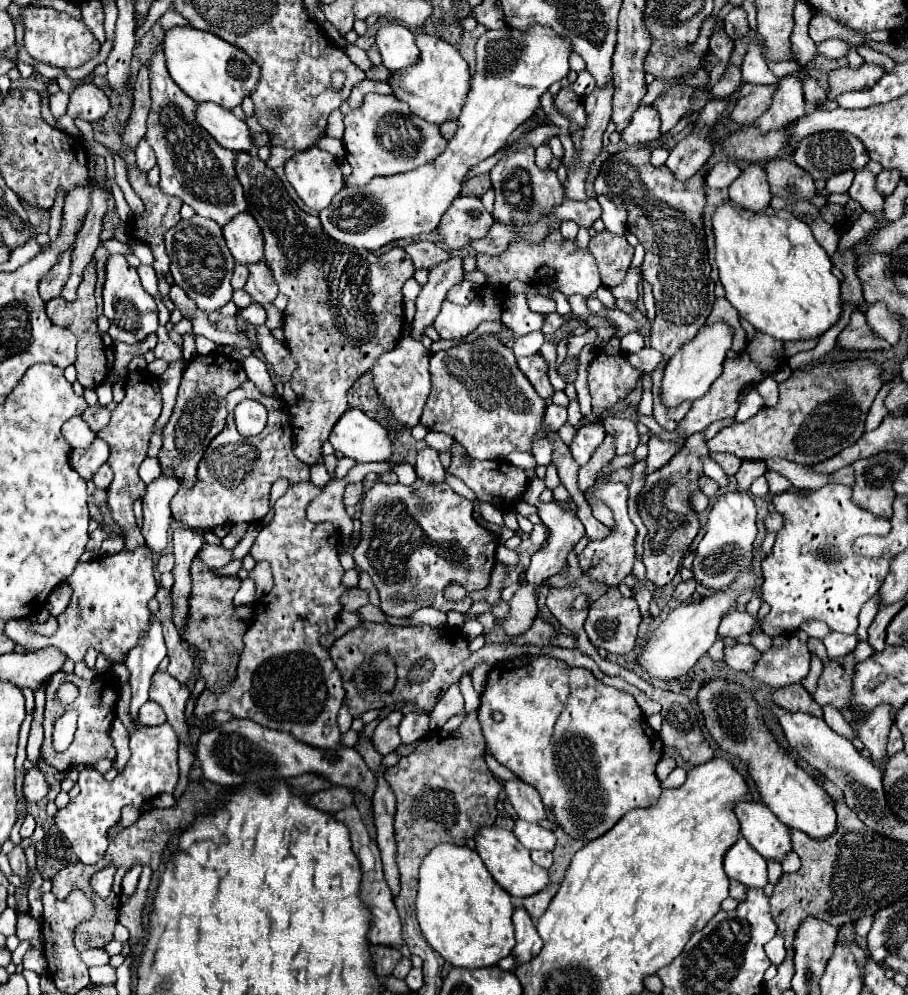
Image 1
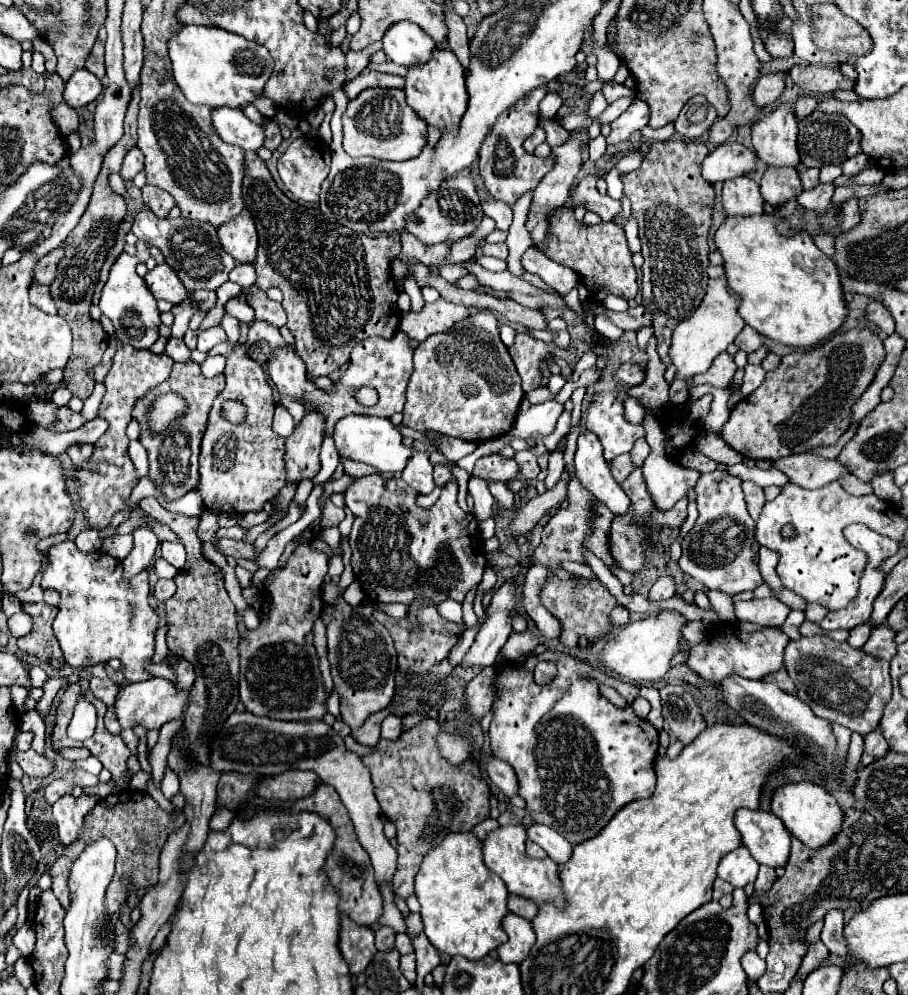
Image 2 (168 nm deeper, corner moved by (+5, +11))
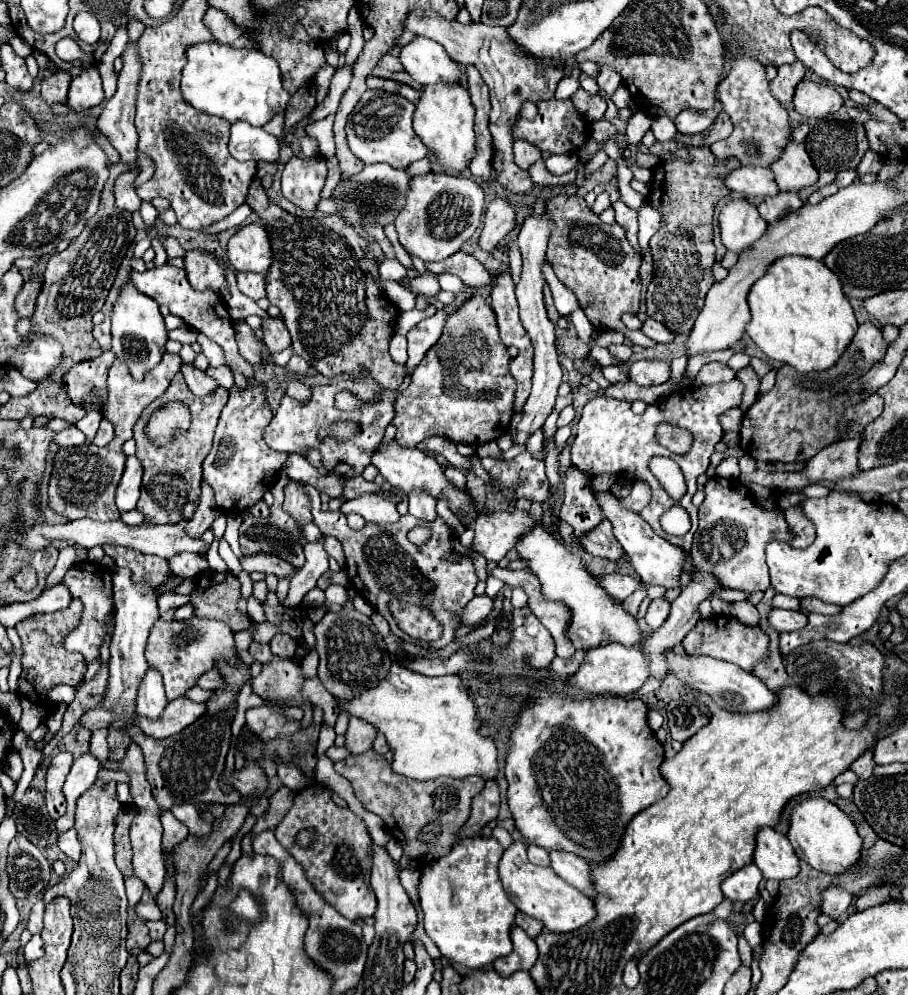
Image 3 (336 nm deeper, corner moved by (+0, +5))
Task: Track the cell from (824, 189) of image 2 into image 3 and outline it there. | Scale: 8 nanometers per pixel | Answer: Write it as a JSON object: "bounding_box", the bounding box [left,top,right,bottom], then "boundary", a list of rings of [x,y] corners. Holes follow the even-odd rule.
{"bounding_box":[858,149,882,177],"boundary":[[[868,149],[866,155],[864,155],[864,159],[858,165],[858,177],[864,175],[864,173],[878,173],[880,167],[882,167],[882,157],[876,155],[872,149]]]}

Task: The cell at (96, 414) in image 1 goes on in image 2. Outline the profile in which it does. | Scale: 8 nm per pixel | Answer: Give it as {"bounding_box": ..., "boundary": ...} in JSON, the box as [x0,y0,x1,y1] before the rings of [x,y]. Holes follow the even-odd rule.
{"bounding_box":[53,407,87,431],"boundary":[[[61,407],[59,409],[59,423],[53,427],[55,431],[69,431],[69,429],[79,429],[87,423],[87,419],[77,413],[77,411],[71,411],[69,407]]]}

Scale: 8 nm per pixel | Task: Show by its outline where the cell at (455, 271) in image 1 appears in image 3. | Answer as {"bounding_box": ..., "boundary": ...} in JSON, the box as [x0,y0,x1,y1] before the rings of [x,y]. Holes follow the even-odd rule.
{"bounding_box":[478,197,516,253],"boundary":[[[496,197],[494,201],[488,203],[486,213],[484,213],[484,229],[480,235],[478,245],[492,253],[506,237],[508,233],[516,227],[516,213],[510,207],[510,203],[506,199]]]}

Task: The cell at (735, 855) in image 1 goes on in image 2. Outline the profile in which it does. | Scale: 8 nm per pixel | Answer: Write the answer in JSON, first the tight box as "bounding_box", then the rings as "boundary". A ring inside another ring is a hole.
{"bounding_box":[717,845,759,887],"boundary":[[[739,845],[735,851],[721,857],[717,875],[729,881],[733,887],[745,887],[747,883],[755,881],[757,869],[759,869],[759,863],[751,857],[747,847]]]}

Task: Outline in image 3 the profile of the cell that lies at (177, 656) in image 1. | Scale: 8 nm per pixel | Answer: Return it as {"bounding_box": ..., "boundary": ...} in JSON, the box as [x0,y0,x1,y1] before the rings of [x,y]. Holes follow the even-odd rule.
{"bounding_box":[198,669,224,691],"boundary":[[[212,669],[212,671],[204,673],[204,677],[200,677],[198,685],[204,687],[204,689],[212,689],[212,691],[216,691],[216,689],[222,689],[222,687],[224,687],[224,677],[222,677],[220,671],[216,673],[216,669]]]}

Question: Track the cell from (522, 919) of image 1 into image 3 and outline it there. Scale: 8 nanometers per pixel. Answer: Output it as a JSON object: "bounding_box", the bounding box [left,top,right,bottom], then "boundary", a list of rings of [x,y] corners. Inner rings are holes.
{"bounding_box":[494,927,538,977],"boundary":[[[520,927],[512,929],[512,945],[514,949],[510,955],[494,961],[494,969],[502,977],[512,975],[514,971],[528,971],[536,963],[536,957],[538,957],[536,943]]]}

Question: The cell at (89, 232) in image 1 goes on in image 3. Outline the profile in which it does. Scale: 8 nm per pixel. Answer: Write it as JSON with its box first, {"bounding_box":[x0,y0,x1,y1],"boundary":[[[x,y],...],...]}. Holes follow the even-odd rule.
{"bounding_box":[14,279,42,317],"boundary":[[[40,279],[24,283],[22,291],[16,295],[16,301],[14,301],[14,311],[18,313],[18,317],[30,317],[34,313],[34,305],[36,305],[40,287],[42,287]]]}

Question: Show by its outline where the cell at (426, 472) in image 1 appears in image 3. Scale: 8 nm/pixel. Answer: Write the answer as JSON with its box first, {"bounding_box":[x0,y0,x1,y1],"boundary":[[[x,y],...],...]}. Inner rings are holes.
{"bounding_box":[408,493,436,521],"boundary":[[[410,493],[408,495],[408,513],[416,519],[434,521],[436,519],[436,501],[426,493]]]}

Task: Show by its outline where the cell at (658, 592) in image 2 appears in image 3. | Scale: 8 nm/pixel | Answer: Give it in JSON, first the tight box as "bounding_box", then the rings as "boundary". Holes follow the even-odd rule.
{"bounding_box":[644,597,670,629],"boundary":[[[660,597],[660,599],[654,599],[650,603],[644,619],[646,619],[646,623],[648,623],[650,629],[656,629],[656,627],[660,627],[666,621],[668,613],[670,613],[670,603],[664,597]]]}

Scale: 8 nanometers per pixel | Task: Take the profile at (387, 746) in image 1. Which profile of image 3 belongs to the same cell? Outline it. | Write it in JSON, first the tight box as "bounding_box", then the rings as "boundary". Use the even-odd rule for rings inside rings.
{"bounding_box":[344,719,376,755],"boundary":[[[350,719],[344,747],[346,747],[352,755],[360,755],[360,753],[366,753],[366,751],[372,747],[374,737],[376,737],[376,729],[368,727],[366,721]]]}

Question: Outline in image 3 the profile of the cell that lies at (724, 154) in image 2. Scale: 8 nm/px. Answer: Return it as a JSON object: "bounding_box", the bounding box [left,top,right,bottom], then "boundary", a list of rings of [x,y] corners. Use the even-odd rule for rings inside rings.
{"bounding_box":[724,167,780,197],"boundary":[[[740,167],[732,171],[724,183],[728,189],[736,193],[744,193],[748,197],[774,197],[780,193],[774,173],[764,167]]]}

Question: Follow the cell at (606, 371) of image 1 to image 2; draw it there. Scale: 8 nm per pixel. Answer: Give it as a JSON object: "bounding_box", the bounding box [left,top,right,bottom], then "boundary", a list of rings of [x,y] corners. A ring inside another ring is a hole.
{"bounding_box":[613,363,645,387],"boundary":[[[621,363],[613,375],[615,375],[621,383],[625,383],[625,385],[629,385],[629,387],[643,383],[643,379],[645,379],[643,369],[641,369],[639,365],[633,365],[633,363]]]}

